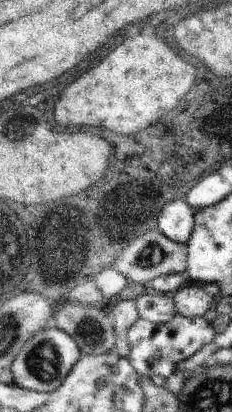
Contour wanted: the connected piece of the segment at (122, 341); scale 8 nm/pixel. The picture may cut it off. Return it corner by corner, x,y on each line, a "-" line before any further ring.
113,301
111,323
113,323
115,341
113,341
113,347
107,351
107,355
121,357
121,359
129,357
129,329
137,319
141,317
135,309
135,301
121,301
121,303

